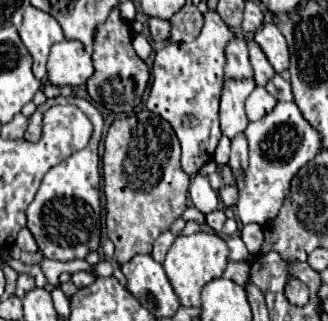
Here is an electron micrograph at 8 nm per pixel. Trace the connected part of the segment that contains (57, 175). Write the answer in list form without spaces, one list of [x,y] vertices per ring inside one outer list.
[[[71,96],[68,98],[56,97],[47,99],[44,105],[36,107],[34,115],[28,119],[28,129],[26,129],[26,139],[28,137],[40,137],[42,135],[42,117],[44,113],[57,104],[76,105],[92,123],[94,131],[90,137],[90,143],[82,149],[76,151],[72,157],[64,159],[56,167],[52,167],[34,197],[34,201],[26,209],[28,217],[28,229],[32,231],[40,251],[48,259],[56,261],[72,261],[72,259],[84,259],[90,251],[98,249],[100,243],[100,171],[98,171],[98,143],[100,143],[104,130],[104,119],[99,109],[93,103],[88,103],[86,99]]]

